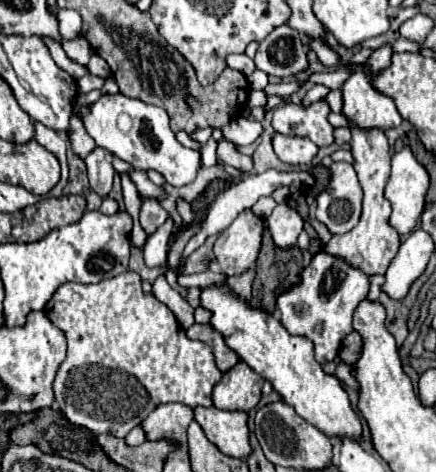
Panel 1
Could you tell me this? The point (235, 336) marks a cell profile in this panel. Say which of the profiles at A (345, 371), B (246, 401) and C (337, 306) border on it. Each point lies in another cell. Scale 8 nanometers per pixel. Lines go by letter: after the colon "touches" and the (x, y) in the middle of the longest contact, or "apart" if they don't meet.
A: touches (338, 379)
B: touches (254, 370)
C: touches (299, 335)

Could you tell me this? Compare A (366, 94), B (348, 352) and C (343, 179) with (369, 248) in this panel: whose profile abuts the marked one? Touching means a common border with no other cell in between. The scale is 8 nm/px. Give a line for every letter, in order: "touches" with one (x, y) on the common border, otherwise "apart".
A: touches (366, 128)
B: apart
C: touches (361, 203)

